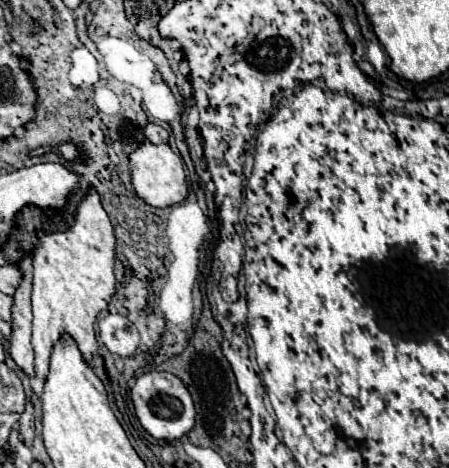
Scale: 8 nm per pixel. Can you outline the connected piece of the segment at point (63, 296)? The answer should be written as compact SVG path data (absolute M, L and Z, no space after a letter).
M90 192L82 200L72 228L54 232L52 236L40 234L40 244L32 254L32 264L34 376L44 382L50 366L50 354L64 334L78 344L78 350L82 352L86 364L92 366L98 354L94 322L98 312L106 310L108 300L114 294L114 230L96 192Z

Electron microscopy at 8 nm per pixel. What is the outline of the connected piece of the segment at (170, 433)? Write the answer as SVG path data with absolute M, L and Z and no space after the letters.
M170 372L142 374L132 388L132 402L134 402L140 424L156 440L166 440L166 442L180 440L186 432L192 430L192 426L196 422L196 410L194 410L194 402L192 402L190 392L180 382L180 378L176 378Z

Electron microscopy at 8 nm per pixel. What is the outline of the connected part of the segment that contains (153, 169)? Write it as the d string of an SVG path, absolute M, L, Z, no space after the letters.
M144 142L136 152L130 154L130 174L136 194L156 208L166 208L188 198L186 172L180 154L176 154L168 144Z

